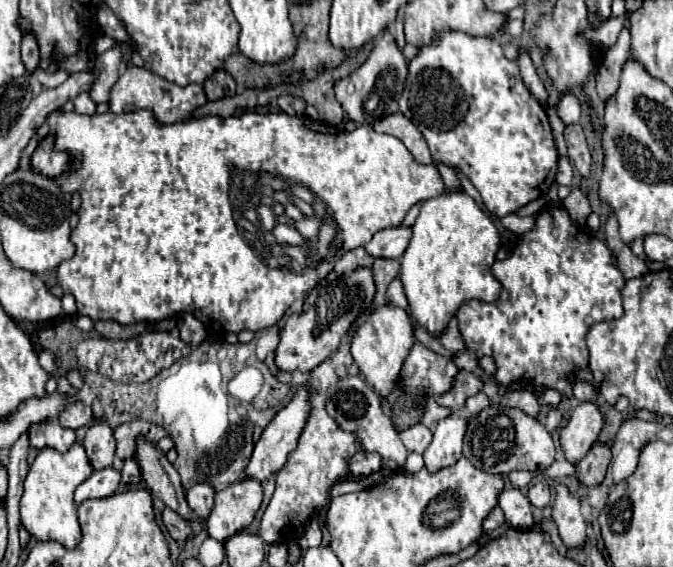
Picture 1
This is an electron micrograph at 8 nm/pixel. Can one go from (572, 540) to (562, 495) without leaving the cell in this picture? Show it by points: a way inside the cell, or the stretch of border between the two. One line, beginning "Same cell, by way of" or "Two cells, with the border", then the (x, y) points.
Same cell, by way of (578, 518)

